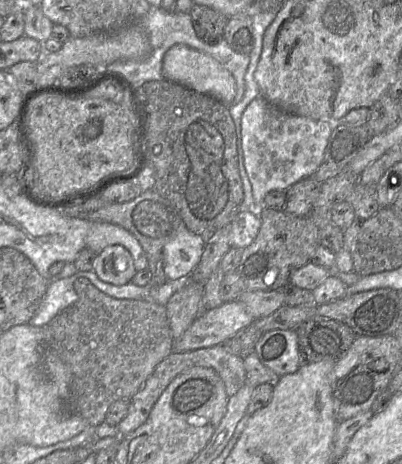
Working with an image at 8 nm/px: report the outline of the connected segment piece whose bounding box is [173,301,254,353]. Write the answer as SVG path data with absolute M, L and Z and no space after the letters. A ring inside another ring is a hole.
M239 301L222 303L200 314L183 335L174 340L173 352L188 352L222 345L241 329L254 322Z

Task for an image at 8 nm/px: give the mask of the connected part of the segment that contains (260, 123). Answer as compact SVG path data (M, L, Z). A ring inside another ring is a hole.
M262 96L255 98L245 109L241 119L241 146L244 167L252 186L256 205L263 206L265 195L273 190L287 190L298 181L313 177L324 158L333 123L287 113L269 104Z

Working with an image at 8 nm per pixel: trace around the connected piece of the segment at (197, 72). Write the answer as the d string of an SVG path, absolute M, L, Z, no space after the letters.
M176 44L166 51L162 63L164 80L179 84L197 93L209 95L226 105L230 105L235 98L234 77L218 61L206 53L185 44Z

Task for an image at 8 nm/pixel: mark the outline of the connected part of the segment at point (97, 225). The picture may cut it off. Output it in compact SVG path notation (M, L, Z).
M90 221L91 227L85 239L85 248L96 254L110 245L121 245L132 255L135 269L147 270L148 262L146 255L138 240L124 228L103 221Z

